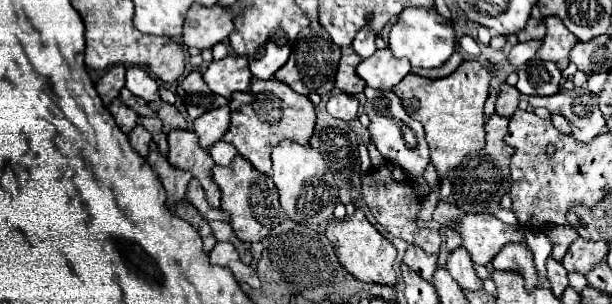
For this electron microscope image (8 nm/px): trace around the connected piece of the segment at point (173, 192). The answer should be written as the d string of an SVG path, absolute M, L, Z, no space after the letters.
M151 150L149 156L147 156L147 162L149 162L149 166L153 168L153 172L161 178L161 182L163 182L166 190L167 208L173 210L173 207L185 198L187 184L189 184L189 180L191 180L191 172L173 168L159 150Z

